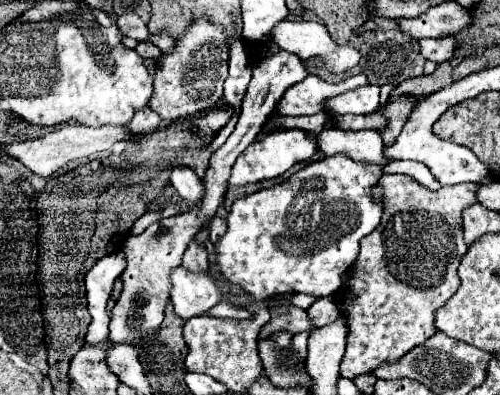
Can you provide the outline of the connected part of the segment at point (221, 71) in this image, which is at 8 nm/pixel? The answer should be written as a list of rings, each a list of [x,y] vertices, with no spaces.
[[[194,20],[190,24],[190,30],[186,30],[186,34],[178,38],[174,52],[158,60],[154,94],[148,106],[164,122],[174,122],[176,118],[208,110],[222,98],[222,84],[226,76],[228,76],[228,46],[222,28],[206,20]]]

